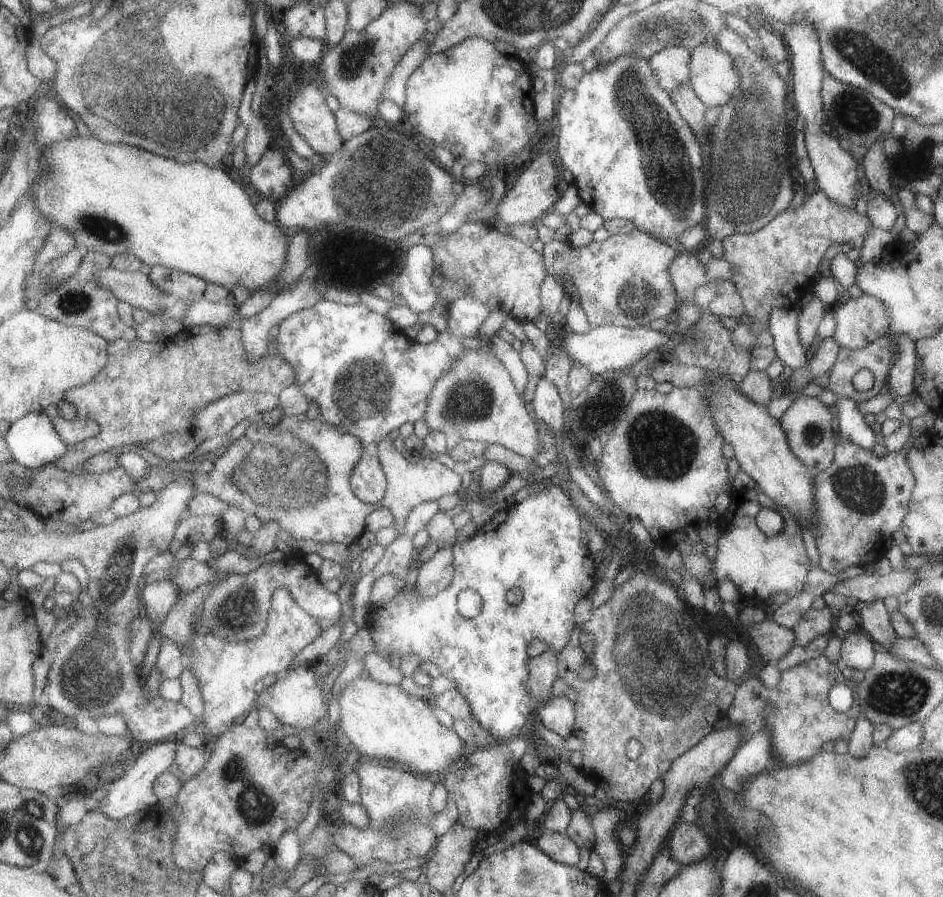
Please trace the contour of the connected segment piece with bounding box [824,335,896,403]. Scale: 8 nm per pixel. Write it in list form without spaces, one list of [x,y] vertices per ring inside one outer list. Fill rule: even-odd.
[[[885,335],[883,338],[878,338],[878,340],[870,342],[865,348],[850,349],[841,347],[834,365],[830,368],[829,373],[825,377],[824,384],[833,395],[838,394],[838,396],[846,396],[847,398],[856,400],[858,403],[866,402],[866,400],[870,400],[870,398],[875,400],[882,392],[882,388],[886,386],[889,371],[893,366],[895,358],[895,338],[892,335]],[[862,368],[870,370],[874,375],[874,386],[867,392],[858,392],[853,386],[853,378],[858,370],[862,370]]]

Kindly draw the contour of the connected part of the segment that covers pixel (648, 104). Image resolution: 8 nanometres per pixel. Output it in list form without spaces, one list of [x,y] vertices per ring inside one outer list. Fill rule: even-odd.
[[[622,54],[614,62],[594,68],[594,70],[582,76],[575,88],[561,91],[560,102],[558,102],[556,110],[558,110],[556,114],[559,122],[559,135],[555,140],[557,152],[566,170],[572,174],[572,184],[578,189],[580,199],[586,205],[587,210],[593,210],[596,214],[602,216],[604,220],[629,220],[634,224],[635,229],[648,235],[652,234],[652,236],[657,237],[659,240],[678,239],[685,230],[703,221],[706,215],[706,206],[704,204],[704,176],[702,176],[704,160],[702,160],[700,142],[695,133],[690,129],[690,126],[680,116],[680,112],[674,106],[671,94],[664,90],[664,88],[660,88],[658,78],[654,76],[654,70],[652,70],[649,60],[638,58],[634,54]]]

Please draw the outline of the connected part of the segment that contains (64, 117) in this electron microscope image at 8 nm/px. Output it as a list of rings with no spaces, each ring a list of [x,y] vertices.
[[[56,95],[34,101],[38,127],[35,144],[38,144],[38,148],[44,148],[56,140],[78,135],[76,120],[70,116],[68,109],[64,109],[65,106],[60,101]]]

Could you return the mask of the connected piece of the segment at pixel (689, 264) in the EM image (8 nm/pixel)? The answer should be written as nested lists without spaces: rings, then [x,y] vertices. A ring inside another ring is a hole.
[[[695,250],[678,253],[668,264],[668,274],[672,277],[677,301],[680,303],[694,304],[694,291],[698,286],[707,284],[705,266],[698,260]]]

